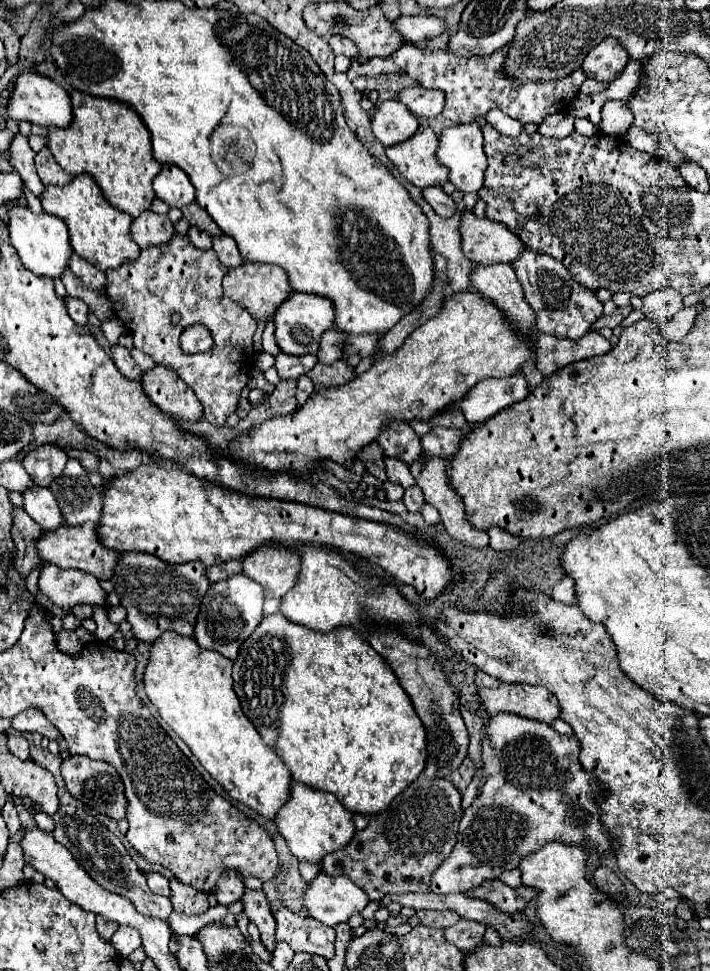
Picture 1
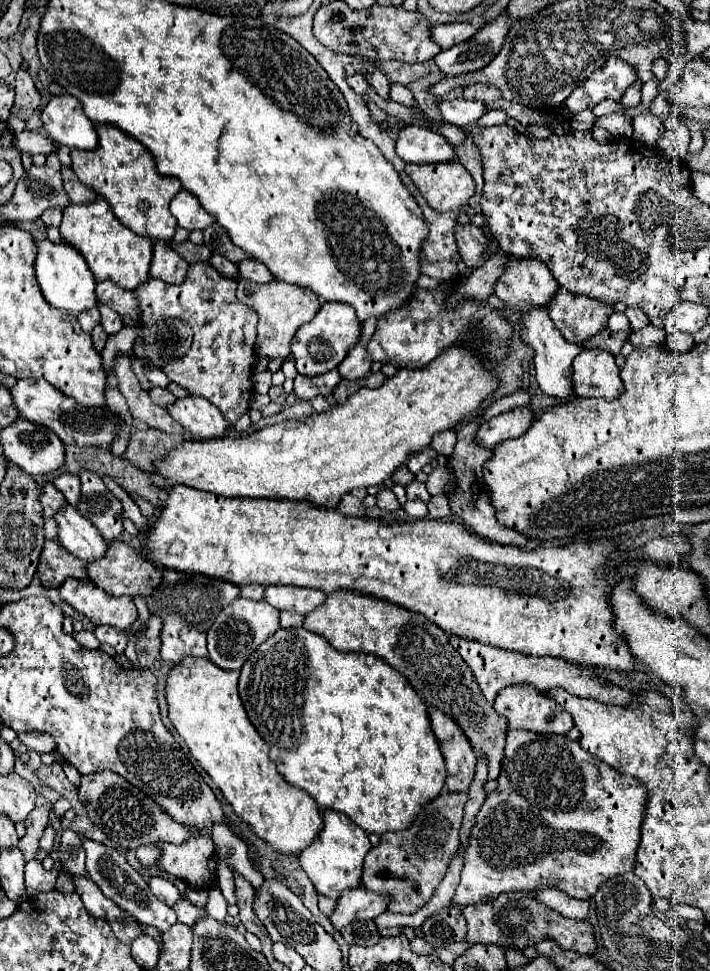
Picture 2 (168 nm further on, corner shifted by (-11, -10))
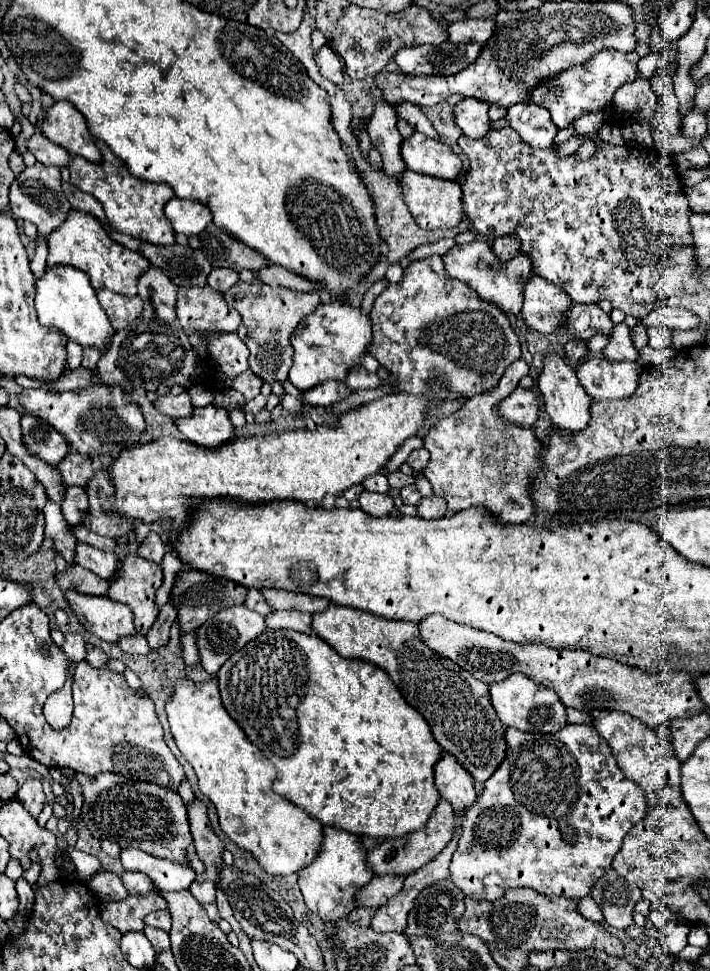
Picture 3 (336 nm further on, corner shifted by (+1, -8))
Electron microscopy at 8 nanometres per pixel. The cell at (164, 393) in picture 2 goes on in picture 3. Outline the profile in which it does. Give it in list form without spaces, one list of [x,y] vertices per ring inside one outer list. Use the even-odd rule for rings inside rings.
[[[167,393],[155,401],[155,409],[163,415],[169,415],[171,419],[177,419],[177,417],[191,415],[193,405],[191,405],[191,399],[187,393],[181,393],[181,395]]]

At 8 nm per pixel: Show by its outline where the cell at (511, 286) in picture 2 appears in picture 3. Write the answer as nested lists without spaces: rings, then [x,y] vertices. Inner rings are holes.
[[[533,275],[523,287],[523,309],[521,315],[529,329],[539,333],[551,333],[561,327],[563,315],[569,309],[571,299],[561,287],[547,283],[547,279]]]

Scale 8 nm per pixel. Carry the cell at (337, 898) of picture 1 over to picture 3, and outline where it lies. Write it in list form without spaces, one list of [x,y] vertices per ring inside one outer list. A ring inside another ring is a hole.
[[[387,875],[387,877],[373,877],[359,895],[355,895],[357,907],[381,907],[389,899],[393,899],[403,889],[403,877]]]

